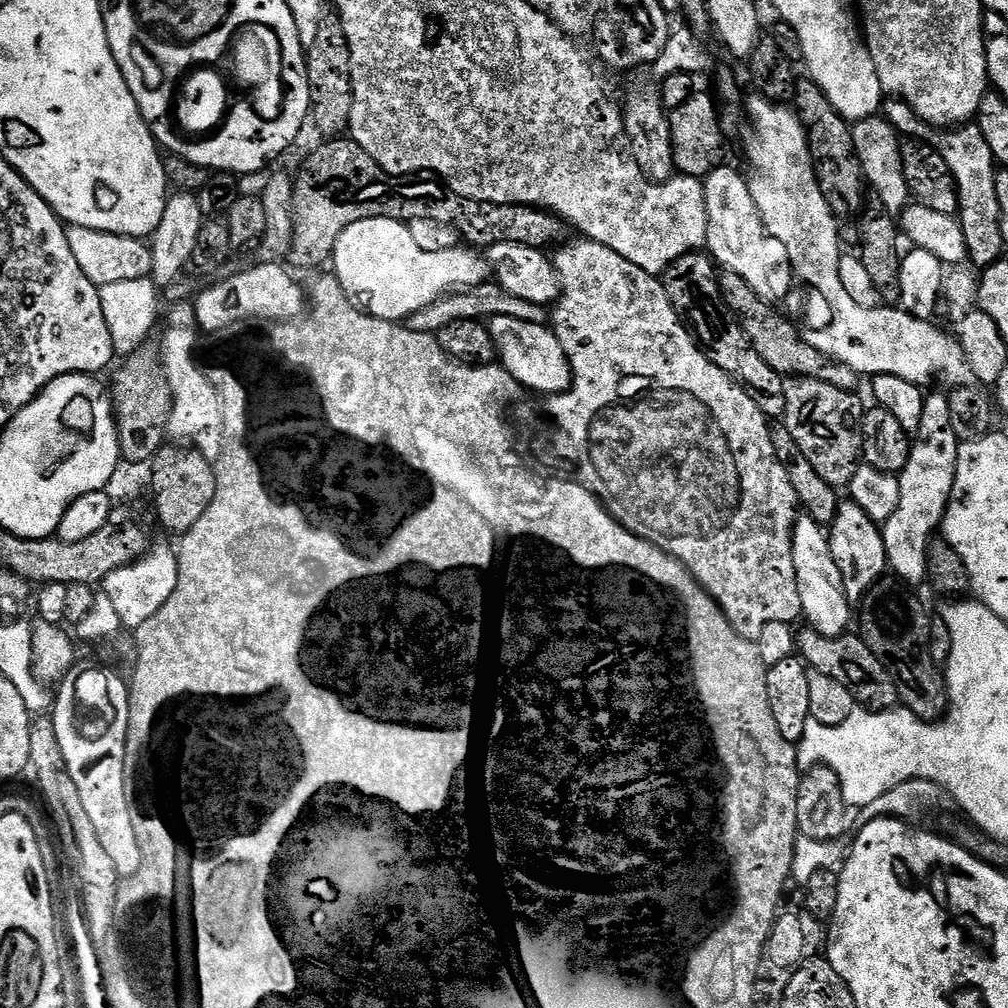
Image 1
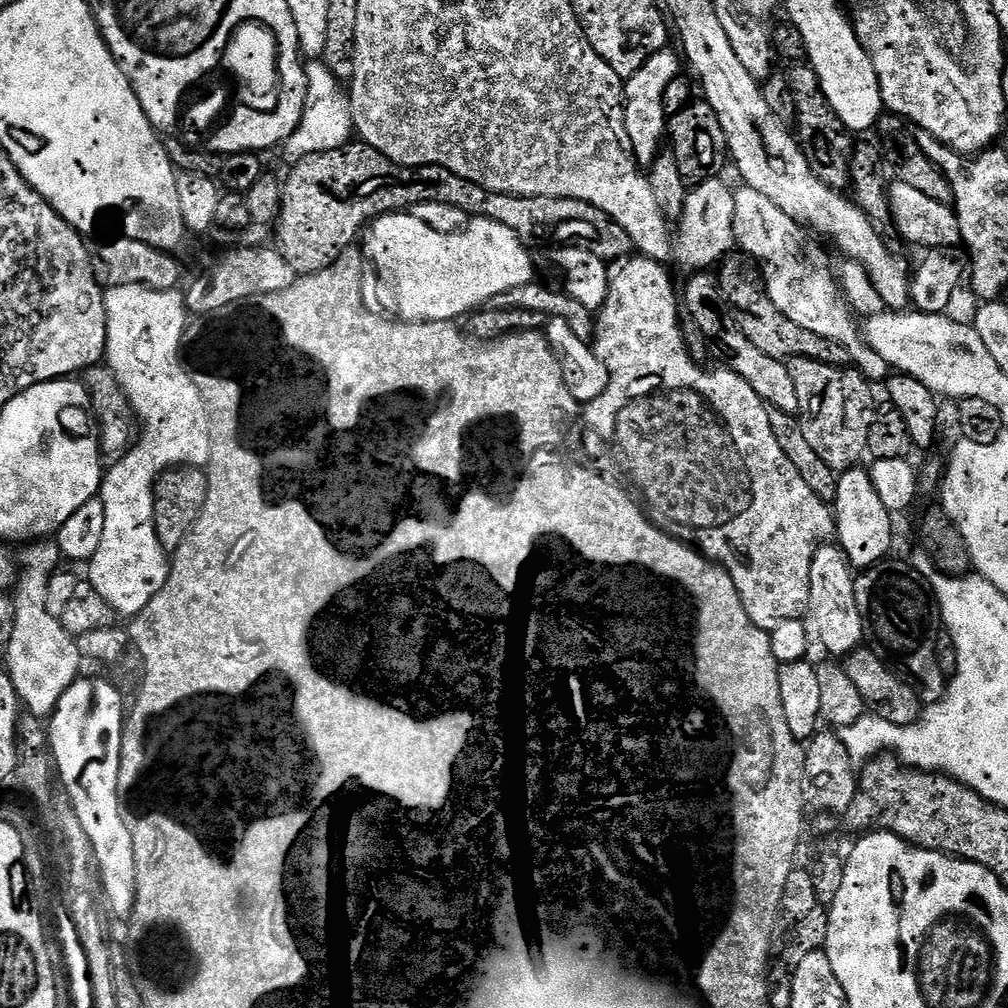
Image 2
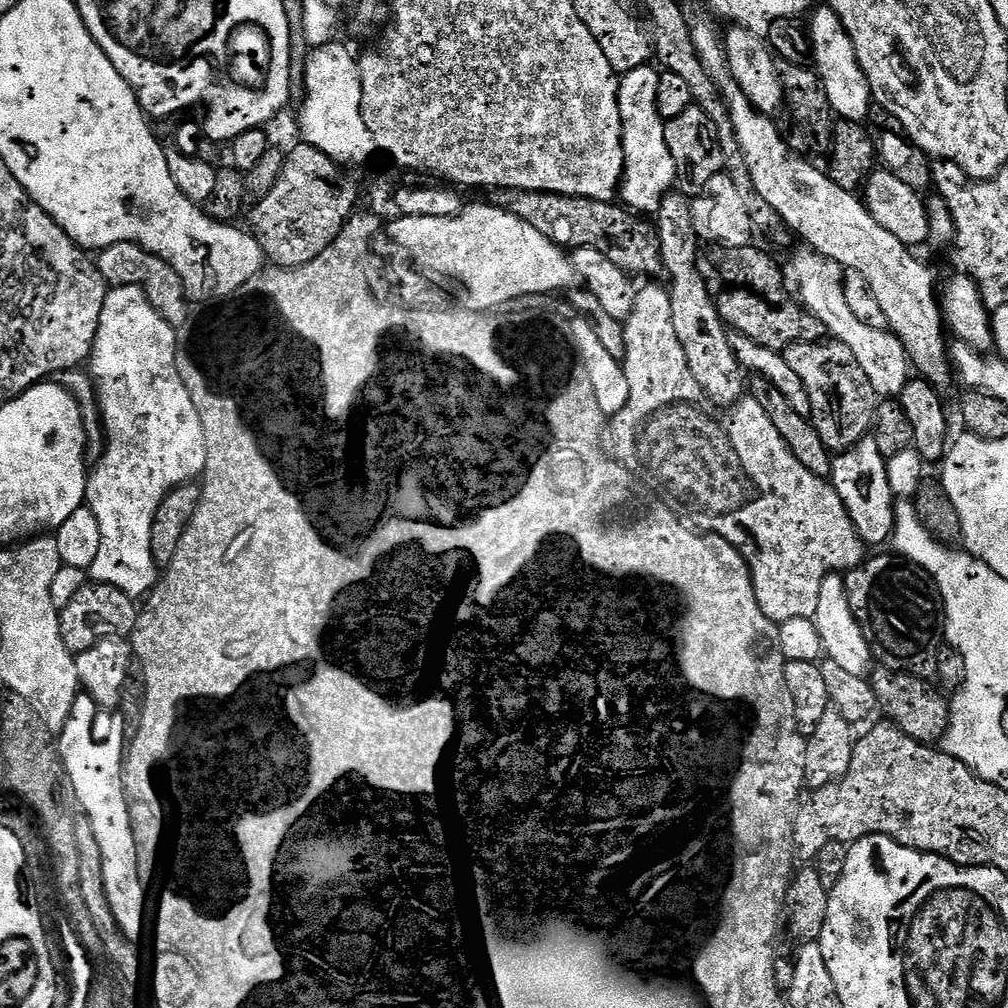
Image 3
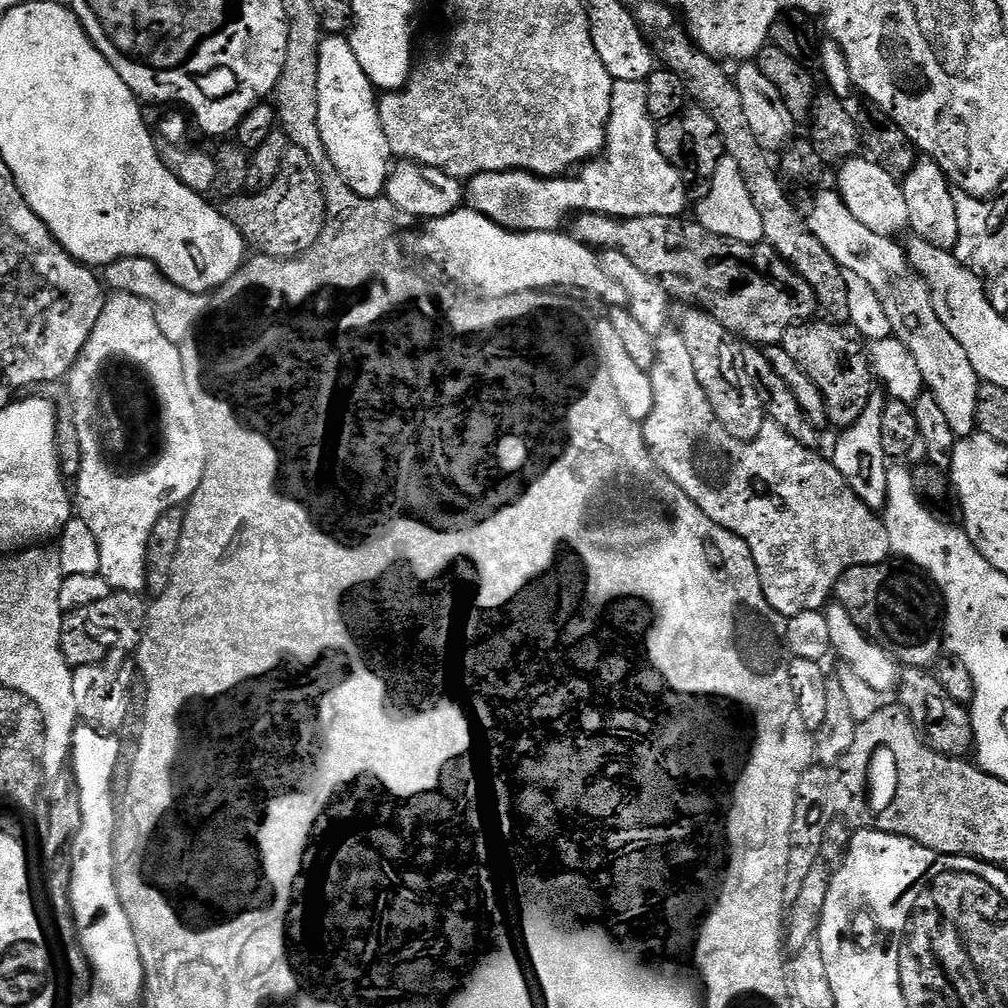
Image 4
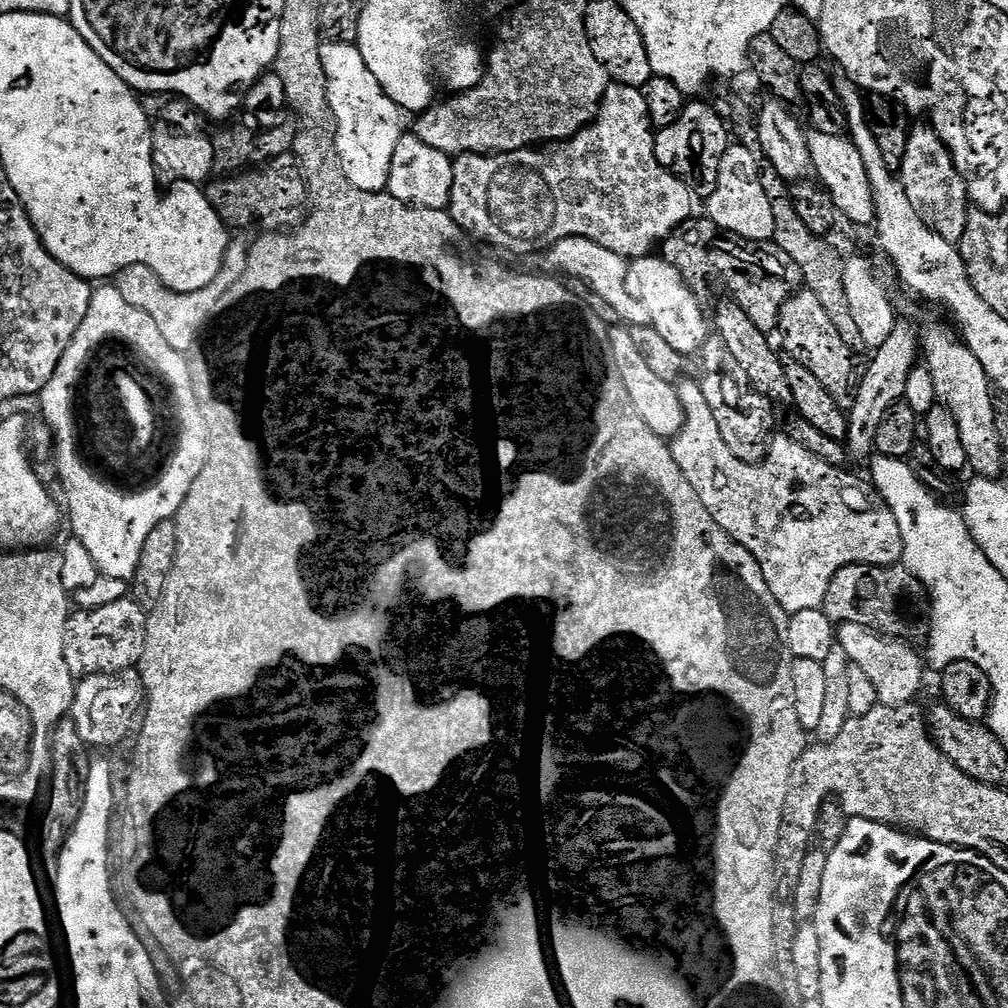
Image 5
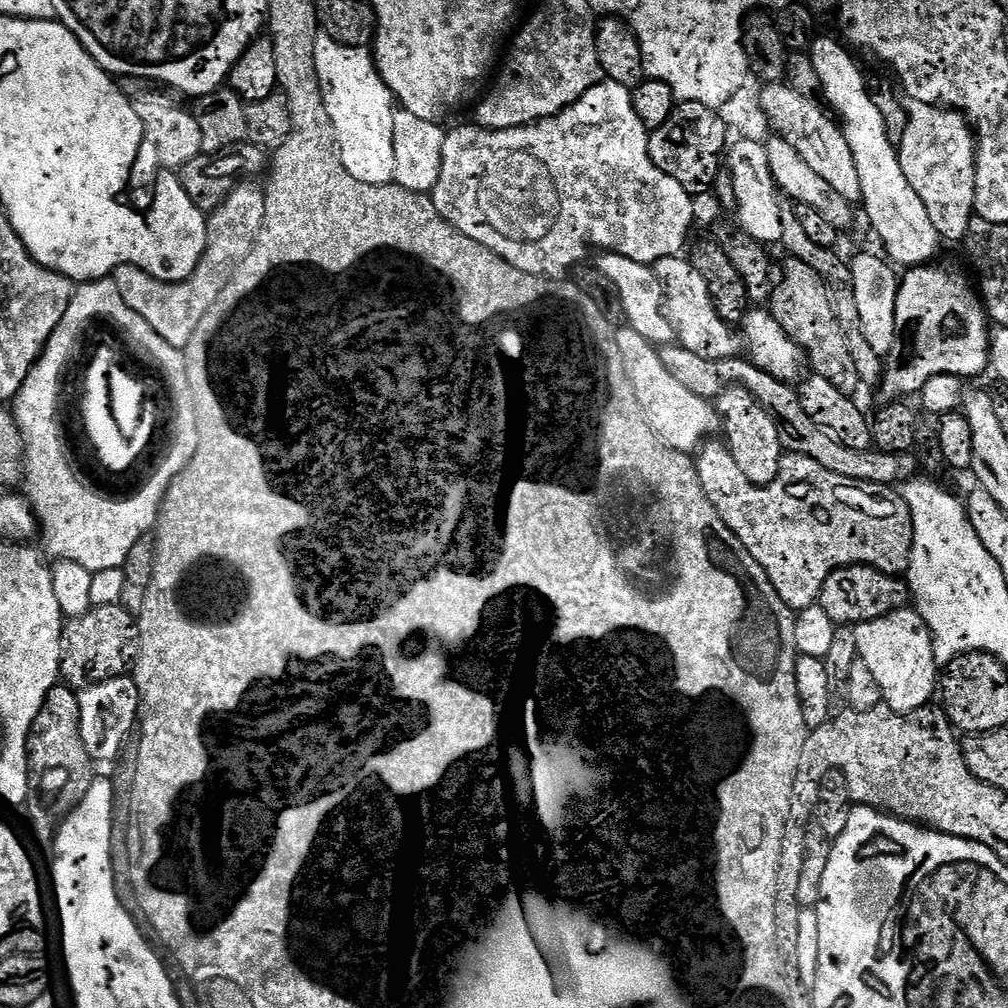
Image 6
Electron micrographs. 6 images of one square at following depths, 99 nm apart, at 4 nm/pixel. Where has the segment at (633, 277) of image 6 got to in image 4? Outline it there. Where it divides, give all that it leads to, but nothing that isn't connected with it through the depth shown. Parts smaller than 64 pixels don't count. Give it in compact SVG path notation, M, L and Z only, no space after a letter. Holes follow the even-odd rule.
M467 206L446 214L437 220L427 221L424 227L424 252L432 260L437 260L450 275L460 275L468 284L477 288L484 298L513 296L519 292L538 292L556 288L581 288L600 300L612 300L618 292L617 281L606 274L600 265L599 255L588 245L578 242L572 235L563 231L555 232L512 232L509 228L498 226L490 218Z

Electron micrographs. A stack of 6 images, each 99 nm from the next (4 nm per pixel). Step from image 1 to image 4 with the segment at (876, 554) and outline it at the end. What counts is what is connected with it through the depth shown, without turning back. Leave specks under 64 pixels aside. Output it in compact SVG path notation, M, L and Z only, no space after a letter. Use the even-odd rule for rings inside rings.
M873 391L870 402L866 402L866 410L862 410L862 418L854 422L849 428L843 429L832 448L830 459L833 466L842 474L844 481L866 502L866 506L873 510L883 509L886 502L886 478L890 461L882 450L882 430L880 429L880 415L884 409L885 393Z

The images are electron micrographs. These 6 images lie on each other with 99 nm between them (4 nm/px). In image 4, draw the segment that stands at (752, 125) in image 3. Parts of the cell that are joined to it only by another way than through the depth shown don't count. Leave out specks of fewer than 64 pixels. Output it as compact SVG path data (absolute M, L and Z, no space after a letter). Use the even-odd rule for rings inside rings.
M831 191L822 193L813 202L812 209L806 212L809 230L822 246L826 246L826 250L830 250L841 268L866 278L870 290L878 294L878 302L882 302L882 310L886 310L886 318L890 318L892 336L910 350L915 365L922 372L924 387L934 394L938 407L950 422L950 430L954 430L958 438L973 435L977 431L978 390L982 381L970 358L966 358L966 350L962 350L958 338L942 326L942 318L938 318L931 302L930 290L912 268L907 251L901 245L899 248L893 237L874 234L874 230L862 226L862 222L858 222L858 218L846 208L839 191Z

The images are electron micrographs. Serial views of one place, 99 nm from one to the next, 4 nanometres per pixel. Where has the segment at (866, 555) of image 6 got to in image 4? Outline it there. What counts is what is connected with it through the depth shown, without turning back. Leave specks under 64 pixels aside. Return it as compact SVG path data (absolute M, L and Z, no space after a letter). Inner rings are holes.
M665 330L655 337L654 343L656 357L650 373L654 386L654 406L650 410L650 414L642 421L646 446L652 457L656 459L656 465L699 506L702 514L706 514L706 518L710 518L718 526L730 530L733 536L742 538L742 542L746 542L746 546L750 546L750 554L758 566L758 578L762 582L764 597L773 613L776 611L782 618L789 618L802 614L804 611L819 612L829 603L838 578L847 568L882 564L893 555L890 546L890 534L886 534L883 519L872 508L866 506L866 502L862 502L862 498L858 498L858 494L854 494L854 490L850 490L850 486L844 481L842 474L838 474L838 470L833 466L831 459L824 457L823 460L819 456L821 454L819 451L802 446L794 438L790 438L790 434L786 434L786 430L782 430L777 424L771 422L765 422L762 430L752 440L737 442L731 439L728 431L722 426L722 422L718 422L698 378L694 374L694 366L688 357L686 342L680 337L679 331Z

